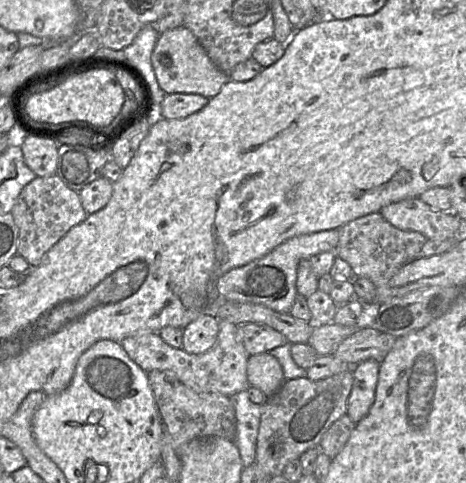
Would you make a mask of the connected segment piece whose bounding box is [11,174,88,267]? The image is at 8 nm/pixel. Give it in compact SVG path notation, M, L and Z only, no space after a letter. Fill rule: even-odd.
M57 174L37 176L21 191L11 214L18 227L18 254L25 258L31 267L38 266L43 256L74 226L83 222L88 213L82 206L79 192L67 187Z

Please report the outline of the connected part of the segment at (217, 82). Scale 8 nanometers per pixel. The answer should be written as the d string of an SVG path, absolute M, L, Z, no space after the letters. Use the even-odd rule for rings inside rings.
M184 26L159 34L151 62L157 82L165 94L190 93L210 99L219 93L229 79L229 74L211 61L194 34Z

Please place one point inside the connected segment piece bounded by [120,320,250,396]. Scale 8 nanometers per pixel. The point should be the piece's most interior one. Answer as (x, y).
(222, 369)

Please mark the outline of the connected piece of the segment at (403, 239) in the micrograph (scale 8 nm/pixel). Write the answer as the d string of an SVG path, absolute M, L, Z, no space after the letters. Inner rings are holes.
M379 212L352 220L338 230L335 255L351 266L354 277L366 278L376 287L386 284L404 266L421 258L422 247L427 242L419 232L394 227Z

